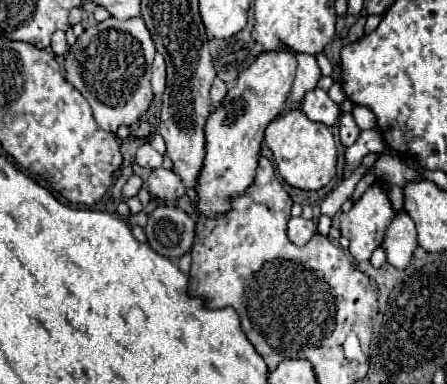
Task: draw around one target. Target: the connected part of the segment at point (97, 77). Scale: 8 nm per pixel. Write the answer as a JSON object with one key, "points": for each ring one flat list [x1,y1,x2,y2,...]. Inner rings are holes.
{"points":[[140,16,128,20,108,18,88,28,64,56,66,80,90,102,98,126,116,134,118,126,138,122,152,102,150,66,154,60,154,42]]}

